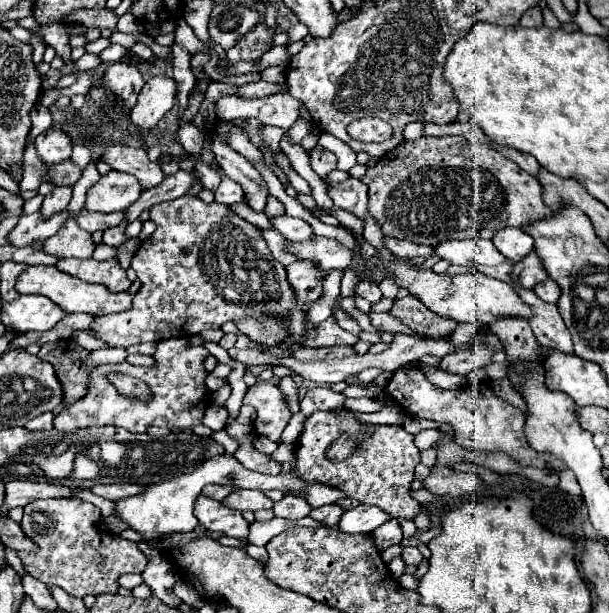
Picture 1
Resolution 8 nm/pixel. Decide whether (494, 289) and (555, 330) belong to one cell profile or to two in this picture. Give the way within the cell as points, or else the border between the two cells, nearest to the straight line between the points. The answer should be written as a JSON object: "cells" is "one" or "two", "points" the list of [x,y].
{"cells":"two","points":[[514,287],[514,289],[521,295],[521,298],[525,302],[527,302],[527,304],[530,307],[533,307],[534,314],[529,321]]}

